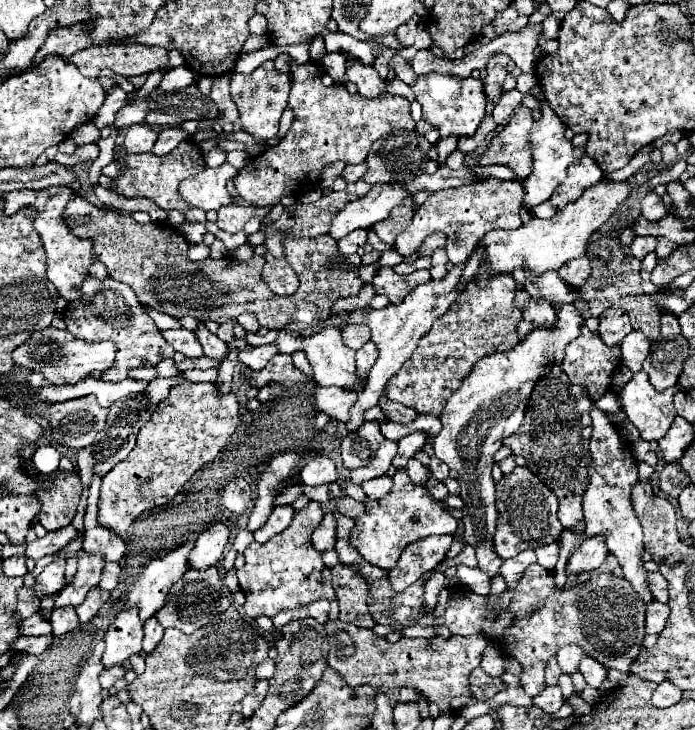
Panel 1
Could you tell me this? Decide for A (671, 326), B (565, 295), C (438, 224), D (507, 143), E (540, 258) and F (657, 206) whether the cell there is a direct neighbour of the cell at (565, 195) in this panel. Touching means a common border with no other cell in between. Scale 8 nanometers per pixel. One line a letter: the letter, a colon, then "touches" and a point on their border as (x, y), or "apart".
A: apart
B: apart
C: apart
D: apart
E: touches (582, 194)
F: apart

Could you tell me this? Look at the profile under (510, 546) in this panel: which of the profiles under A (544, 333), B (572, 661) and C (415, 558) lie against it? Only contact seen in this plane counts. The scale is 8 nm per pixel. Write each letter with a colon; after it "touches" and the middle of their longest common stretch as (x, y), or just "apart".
A: touches (496, 525)
B: apart
C: apart

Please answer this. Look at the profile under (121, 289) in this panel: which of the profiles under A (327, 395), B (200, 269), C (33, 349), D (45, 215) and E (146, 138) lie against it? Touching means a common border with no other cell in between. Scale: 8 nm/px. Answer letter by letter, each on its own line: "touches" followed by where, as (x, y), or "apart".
A: apart
B: touches (130, 287)
C: touches (96, 341)
D: touches (79, 290)
E: apart

